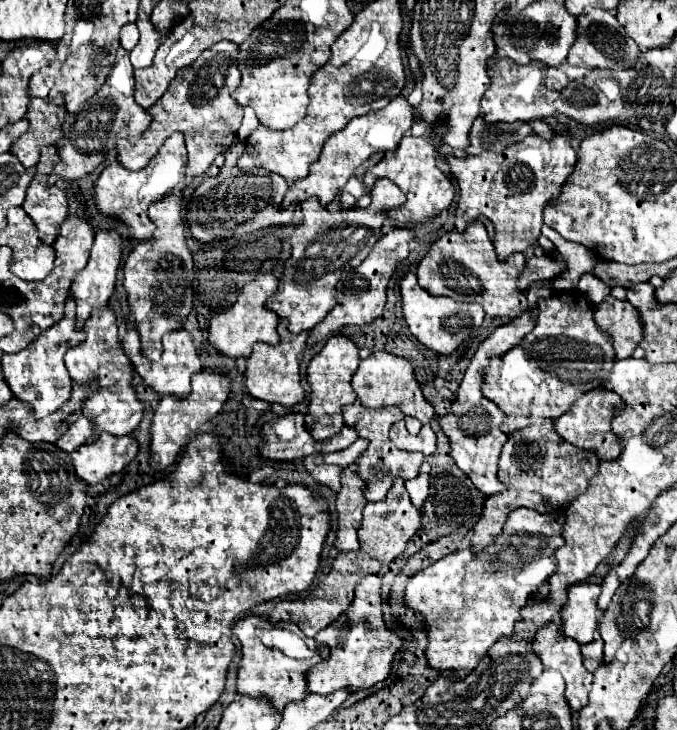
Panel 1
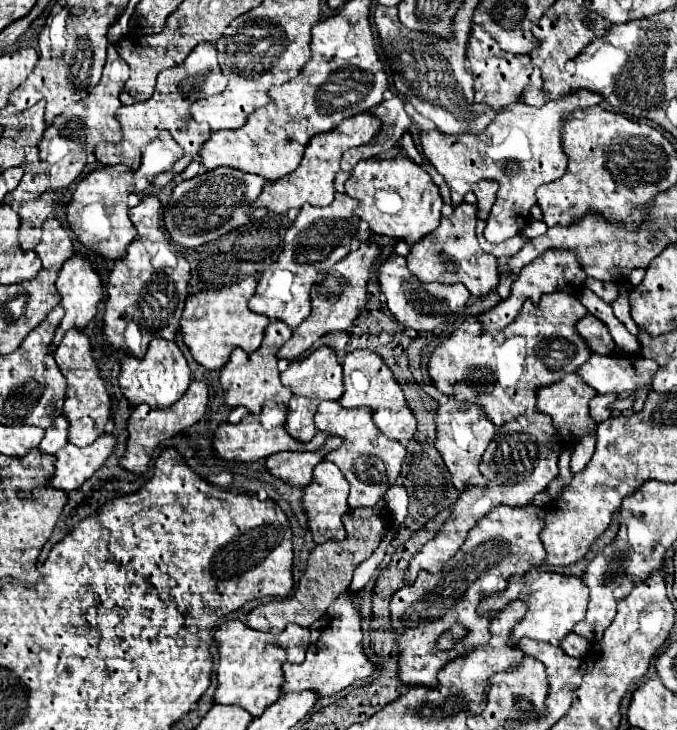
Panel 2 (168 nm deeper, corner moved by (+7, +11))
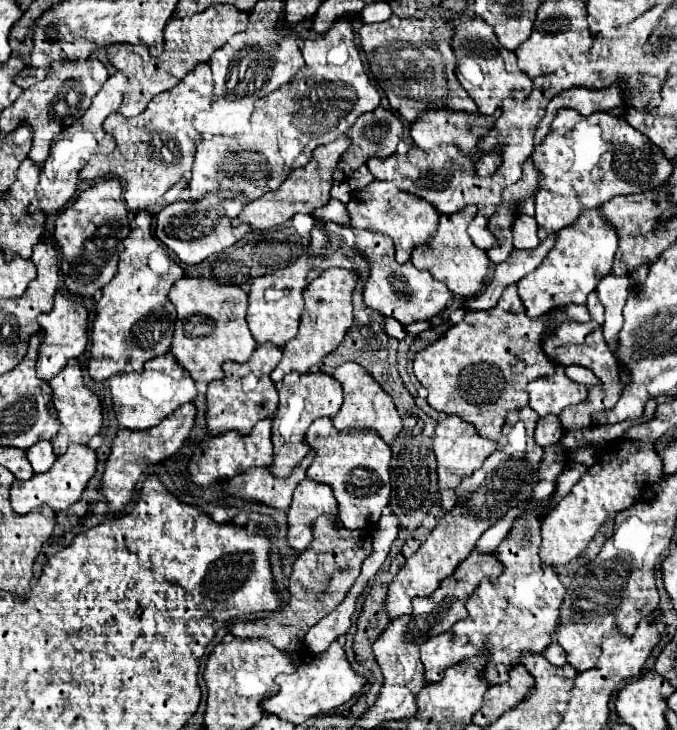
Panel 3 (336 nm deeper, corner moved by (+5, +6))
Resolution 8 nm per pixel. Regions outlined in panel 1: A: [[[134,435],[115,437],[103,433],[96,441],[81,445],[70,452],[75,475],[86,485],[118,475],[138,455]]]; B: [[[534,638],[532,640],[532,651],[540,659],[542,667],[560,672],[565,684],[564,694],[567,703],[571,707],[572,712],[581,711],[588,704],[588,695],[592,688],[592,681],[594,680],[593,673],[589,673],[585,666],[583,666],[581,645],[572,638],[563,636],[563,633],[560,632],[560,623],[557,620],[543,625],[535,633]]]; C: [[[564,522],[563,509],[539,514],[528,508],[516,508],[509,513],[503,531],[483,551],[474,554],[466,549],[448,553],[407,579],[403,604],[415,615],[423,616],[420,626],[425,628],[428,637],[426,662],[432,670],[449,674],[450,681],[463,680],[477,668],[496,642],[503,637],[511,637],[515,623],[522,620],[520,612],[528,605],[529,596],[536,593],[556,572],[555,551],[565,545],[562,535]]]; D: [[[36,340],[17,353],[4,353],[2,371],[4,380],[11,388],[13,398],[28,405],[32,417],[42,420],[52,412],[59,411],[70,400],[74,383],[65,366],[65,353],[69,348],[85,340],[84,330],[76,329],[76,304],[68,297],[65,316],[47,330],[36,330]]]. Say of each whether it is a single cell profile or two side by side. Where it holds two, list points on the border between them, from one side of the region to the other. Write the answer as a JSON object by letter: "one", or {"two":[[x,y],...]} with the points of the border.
{"A":"one","B":"one","C":"one","D":"one"}

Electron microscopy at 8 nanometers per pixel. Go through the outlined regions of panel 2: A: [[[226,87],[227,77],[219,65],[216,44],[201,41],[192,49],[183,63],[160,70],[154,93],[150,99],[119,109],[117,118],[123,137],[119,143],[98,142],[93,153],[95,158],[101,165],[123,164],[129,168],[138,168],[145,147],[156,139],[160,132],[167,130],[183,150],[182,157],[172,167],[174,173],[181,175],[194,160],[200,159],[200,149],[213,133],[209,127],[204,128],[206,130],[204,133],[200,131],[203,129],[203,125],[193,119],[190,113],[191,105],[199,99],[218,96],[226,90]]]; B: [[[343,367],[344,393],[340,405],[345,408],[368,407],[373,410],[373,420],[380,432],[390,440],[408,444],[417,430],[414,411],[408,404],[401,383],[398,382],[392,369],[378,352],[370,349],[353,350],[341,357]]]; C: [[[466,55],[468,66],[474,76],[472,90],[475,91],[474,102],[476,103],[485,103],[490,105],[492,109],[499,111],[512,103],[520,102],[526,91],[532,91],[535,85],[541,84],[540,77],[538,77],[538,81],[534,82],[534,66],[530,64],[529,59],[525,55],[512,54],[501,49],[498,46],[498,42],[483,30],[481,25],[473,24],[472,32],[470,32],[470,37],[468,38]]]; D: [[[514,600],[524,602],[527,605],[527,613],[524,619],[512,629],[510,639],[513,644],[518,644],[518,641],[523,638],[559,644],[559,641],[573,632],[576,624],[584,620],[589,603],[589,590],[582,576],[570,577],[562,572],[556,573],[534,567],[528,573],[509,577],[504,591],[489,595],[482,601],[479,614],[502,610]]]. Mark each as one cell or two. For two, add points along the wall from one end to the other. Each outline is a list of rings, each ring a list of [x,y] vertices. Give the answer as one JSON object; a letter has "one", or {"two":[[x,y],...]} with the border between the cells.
{"A":"one","B":"one","C":"one","D":"one"}

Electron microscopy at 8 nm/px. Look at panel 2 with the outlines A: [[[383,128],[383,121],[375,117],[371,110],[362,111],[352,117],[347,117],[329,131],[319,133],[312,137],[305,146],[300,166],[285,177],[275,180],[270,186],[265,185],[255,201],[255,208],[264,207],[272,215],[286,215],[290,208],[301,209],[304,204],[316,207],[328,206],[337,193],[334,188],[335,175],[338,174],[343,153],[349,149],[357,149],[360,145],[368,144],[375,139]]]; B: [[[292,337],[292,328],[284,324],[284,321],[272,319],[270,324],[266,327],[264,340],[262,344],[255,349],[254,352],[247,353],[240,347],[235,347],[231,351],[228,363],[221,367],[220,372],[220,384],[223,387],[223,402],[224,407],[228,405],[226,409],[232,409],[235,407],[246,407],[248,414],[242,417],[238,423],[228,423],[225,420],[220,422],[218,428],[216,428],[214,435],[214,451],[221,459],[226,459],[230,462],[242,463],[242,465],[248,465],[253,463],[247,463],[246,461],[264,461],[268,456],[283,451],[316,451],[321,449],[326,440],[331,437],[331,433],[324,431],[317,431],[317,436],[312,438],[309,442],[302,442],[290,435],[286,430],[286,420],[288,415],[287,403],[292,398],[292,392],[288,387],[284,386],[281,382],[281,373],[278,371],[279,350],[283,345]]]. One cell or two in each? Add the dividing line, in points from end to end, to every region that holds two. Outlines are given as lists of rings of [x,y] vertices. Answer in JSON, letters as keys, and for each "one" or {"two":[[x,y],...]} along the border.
{"A":"one","B":{"two":[[286,406],[282,403],[268,401],[257,413],[249,412]]}}

